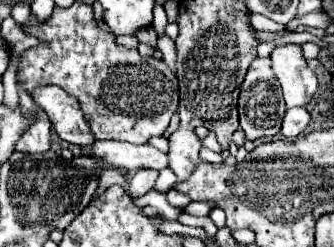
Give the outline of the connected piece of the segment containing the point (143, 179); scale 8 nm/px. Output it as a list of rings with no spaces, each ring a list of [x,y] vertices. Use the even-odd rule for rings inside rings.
[[[139,170],[133,178],[131,178],[131,192],[135,194],[135,196],[145,196],[149,190],[153,190],[153,184],[155,184],[155,180],[157,180],[157,176],[159,176],[159,172],[157,170]]]

